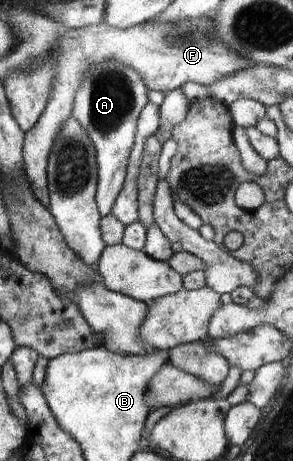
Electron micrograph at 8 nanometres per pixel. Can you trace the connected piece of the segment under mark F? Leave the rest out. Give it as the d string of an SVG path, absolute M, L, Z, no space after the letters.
M210 16L180 25L146 22L124 30L112 28L105 23L84 26L76 30L62 29L55 46L60 48L62 56L58 56L58 72L54 76L48 108L38 124L32 130L24 132L24 146L22 146L26 177L40 204L50 208L48 175L50 154L54 150L54 144L58 142L58 136L62 136L66 124L73 116L76 92L80 90L82 82L86 80L86 74L94 64L120 60L122 64L140 73L151 90L161 91L164 94L191 81L208 88L222 76L254 65L251 61L246 61L245 57L234 53L229 45L221 44L221 41L213 36L212 21L213 18Z

